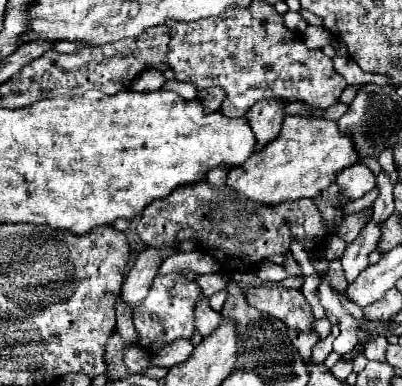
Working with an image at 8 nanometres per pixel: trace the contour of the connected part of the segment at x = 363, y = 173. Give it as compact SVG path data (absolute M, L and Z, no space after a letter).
M358 162L354 166L340 170L336 182L342 194L346 194L350 200L356 200L356 198L362 198L366 192L370 192L376 186L376 176L372 174L368 166Z

